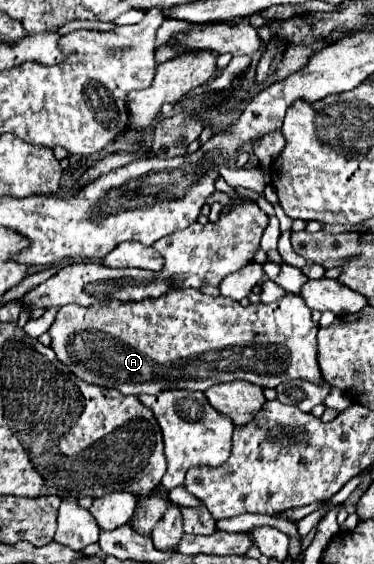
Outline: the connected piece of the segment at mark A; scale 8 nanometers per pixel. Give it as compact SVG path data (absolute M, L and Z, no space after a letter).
M184 288L184 290L178 290L174 294L174 300L168 300L168 294L166 294L166 296L160 296L160 298L154 298L154 300L148 298L148 300L140 300L140 302L132 302L132 304L102 302L102 304L92 304L90 308L82 308L78 304L68 304L68 306L62 306L58 310L56 320L54 320L54 324L50 326L48 332L52 336L50 348L56 352L56 358L62 364L66 364L80 380L94 382L94 384L100 384L100 386L106 386L106 388L116 388L122 394L134 394L134 396L160 394L164 390L176 390L176 388L206 392L206 388L212 388L212 386L222 384L222 382L232 382L232 380L248 380L248 382L264 386L264 388L276 388L278 384L284 384L284 382L294 380L294 378L310 380L314 384L322 382L322 374L320 374L318 360L316 360L316 332L318 332L318 326L312 322L312 312L306 308L304 298L296 296L296 294L286 294L282 300L278 300L274 304L240 306L238 302L234 302L234 300L230 300L226 296L208 296L208 294L202 294L196 288Z

